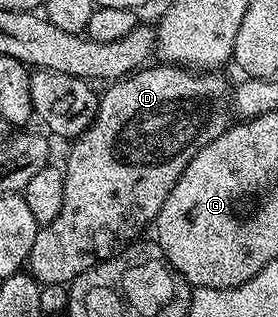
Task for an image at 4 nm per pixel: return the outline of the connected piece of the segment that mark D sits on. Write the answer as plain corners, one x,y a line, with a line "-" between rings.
146,65
140,71
134,71
133,74
125,76
124,79
110,82
106,86
109,88
106,89
105,95
103,91
100,96
95,121
70,146
73,148
70,149
65,163
63,162
63,170
65,172
63,209
59,209
59,217
55,217
55,221
44,224
38,230
35,237
35,245
31,245
27,271
38,283
42,285
47,283
68,285
72,283
75,277
79,277
79,273
91,269
96,263
101,263
103,260
111,258
111,256
118,254
122,247
134,242
138,237
144,236
141,234
144,233
145,227
152,228
156,224
159,209
163,209
163,201
167,201
167,193
171,193
171,189
175,189
175,181
179,181
179,177
183,173
183,169
187,169
191,157
195,157
195,153
199,153
199,149
211,145
211,141
215,141
215,137
222,135
231,126
231,118
229,119
229,115
231,116
231,83
228,83
221,76
221,73
216,70
199,71
176,65
153,66

